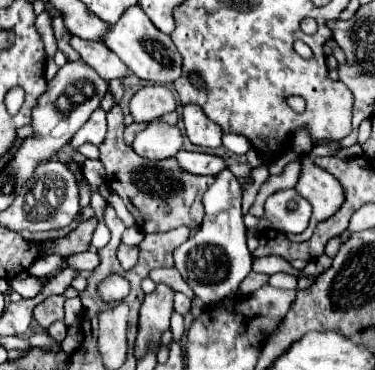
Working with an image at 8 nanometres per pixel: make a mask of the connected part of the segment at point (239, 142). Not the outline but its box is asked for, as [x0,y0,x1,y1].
[223,133,251,155]

